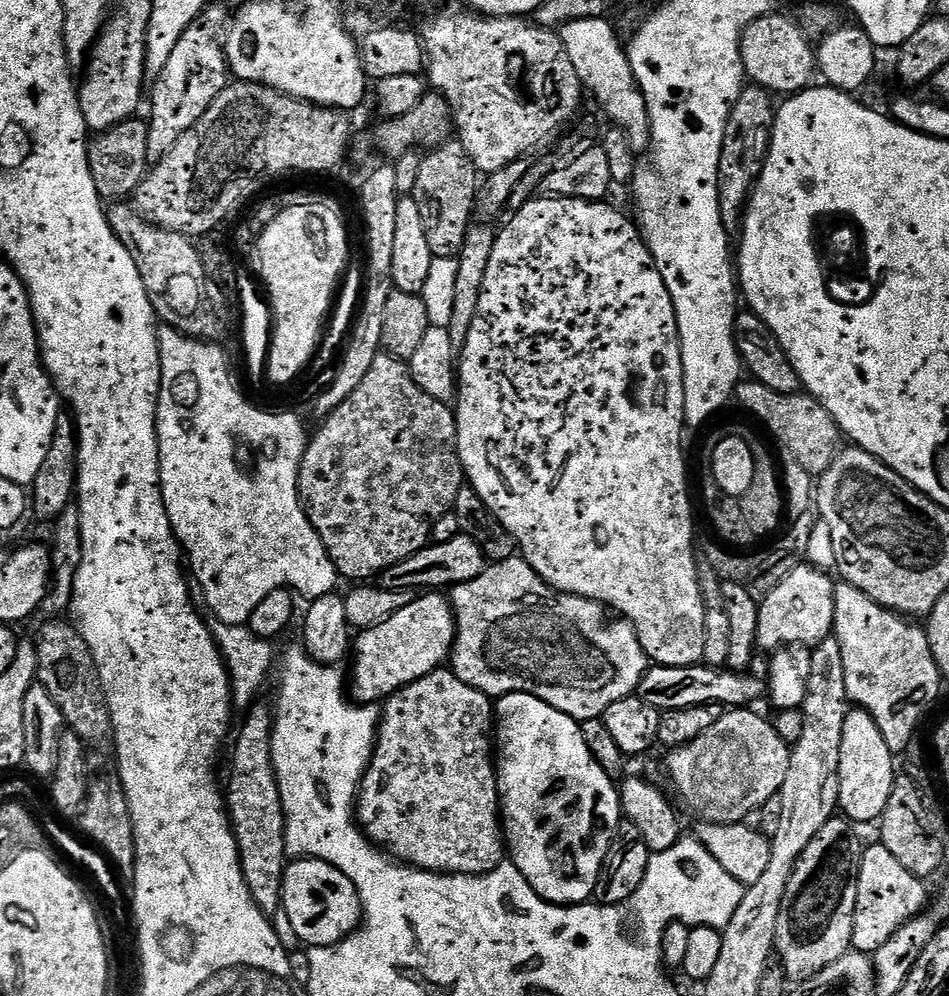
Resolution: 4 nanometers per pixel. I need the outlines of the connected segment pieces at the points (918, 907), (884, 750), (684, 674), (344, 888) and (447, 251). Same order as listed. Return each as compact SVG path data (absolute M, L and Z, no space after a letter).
M879 842L865 847L862 866L858 874L858 902L854 910L854 934L852 948L858 952L876 953L908 920L912 920L926 908L924 902L925 881L915 876L890 854Z
M853 707L846 714L846 726L842 726L842 762L838 762L838 782L840 783L839 811L853 825L879 821L890 801L890 794L898 777L894 753L886 746L878 722L870 718L863 708Z
M707 664L686 666L652 666L640 683L638 694L647 704L664 712L693 708L703 704L722 704L725 709L747 708L766 696L766 684L763 679L748 672L733 672L719 668L709 668Z
M296 858L285 867L282 912L288 915L288 924L299 943L313 948L338 944L362 924L360 895L354 882L326 860Z
M445 142L423 157L422 170L418 170L418 182L414 182L414 190L410 194L418 202L422 226L426 226L426 242L430 242L433 256L459 257L474 220L477 191L476 167L459 142Z

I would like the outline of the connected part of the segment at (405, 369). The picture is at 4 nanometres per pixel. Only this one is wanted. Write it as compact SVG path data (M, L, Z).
M381 354L374 358L374 366L362 378L358 390L342 402L342 406L335 408L330 415L323 417L320 429L311 433L307 441L304 457L300 459L298 469L298 487L300 489L300 503L302 510L308 515L308 520L314 526L314 530L320 535L322 546L327 550L328 557L332 559L332 565L336 567L337 573L352 582L368 582L371 578L379 577L390 566L418 554L423 548L428 547L432 539L432 527L438 518L442 518L447 512L453 511L455 500L458 498L459 490L466 484L463 464L459 460L458 438L456 437L456 414L445 401L438 398L430 398L418 382L414 382L411 367L403 360L387 354Z

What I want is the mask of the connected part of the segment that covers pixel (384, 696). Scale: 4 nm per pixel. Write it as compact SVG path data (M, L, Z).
M440 590L417 595L410 606L402 606L402 610L386 618L386 622L363 629L355 637L354 655L350 660L351 699L361 706L376 706L387 701L389 696L410 682L418 682L426 678L426 674L445 667L455 642L456 615L452 613L451 599Z

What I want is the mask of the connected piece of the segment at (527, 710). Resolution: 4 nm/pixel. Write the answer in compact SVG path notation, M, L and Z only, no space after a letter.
M515 692L499 697L494 704L494 763L498 769L498 787L502 801L503 824L502 831L506 837L506 852L511 863L530 882L532 889L539 896L552 904L582 904L593 899L596 883L598 883L604 864L607 862L608 851L611 850L613 841L616 840L622 823L622 809L620 807L620 793L617 785L611 780L606 770L593 758L591 750L587 748L583 738L581 725L574 718L562 714L562 710L554 710L542 698L525 692Z

